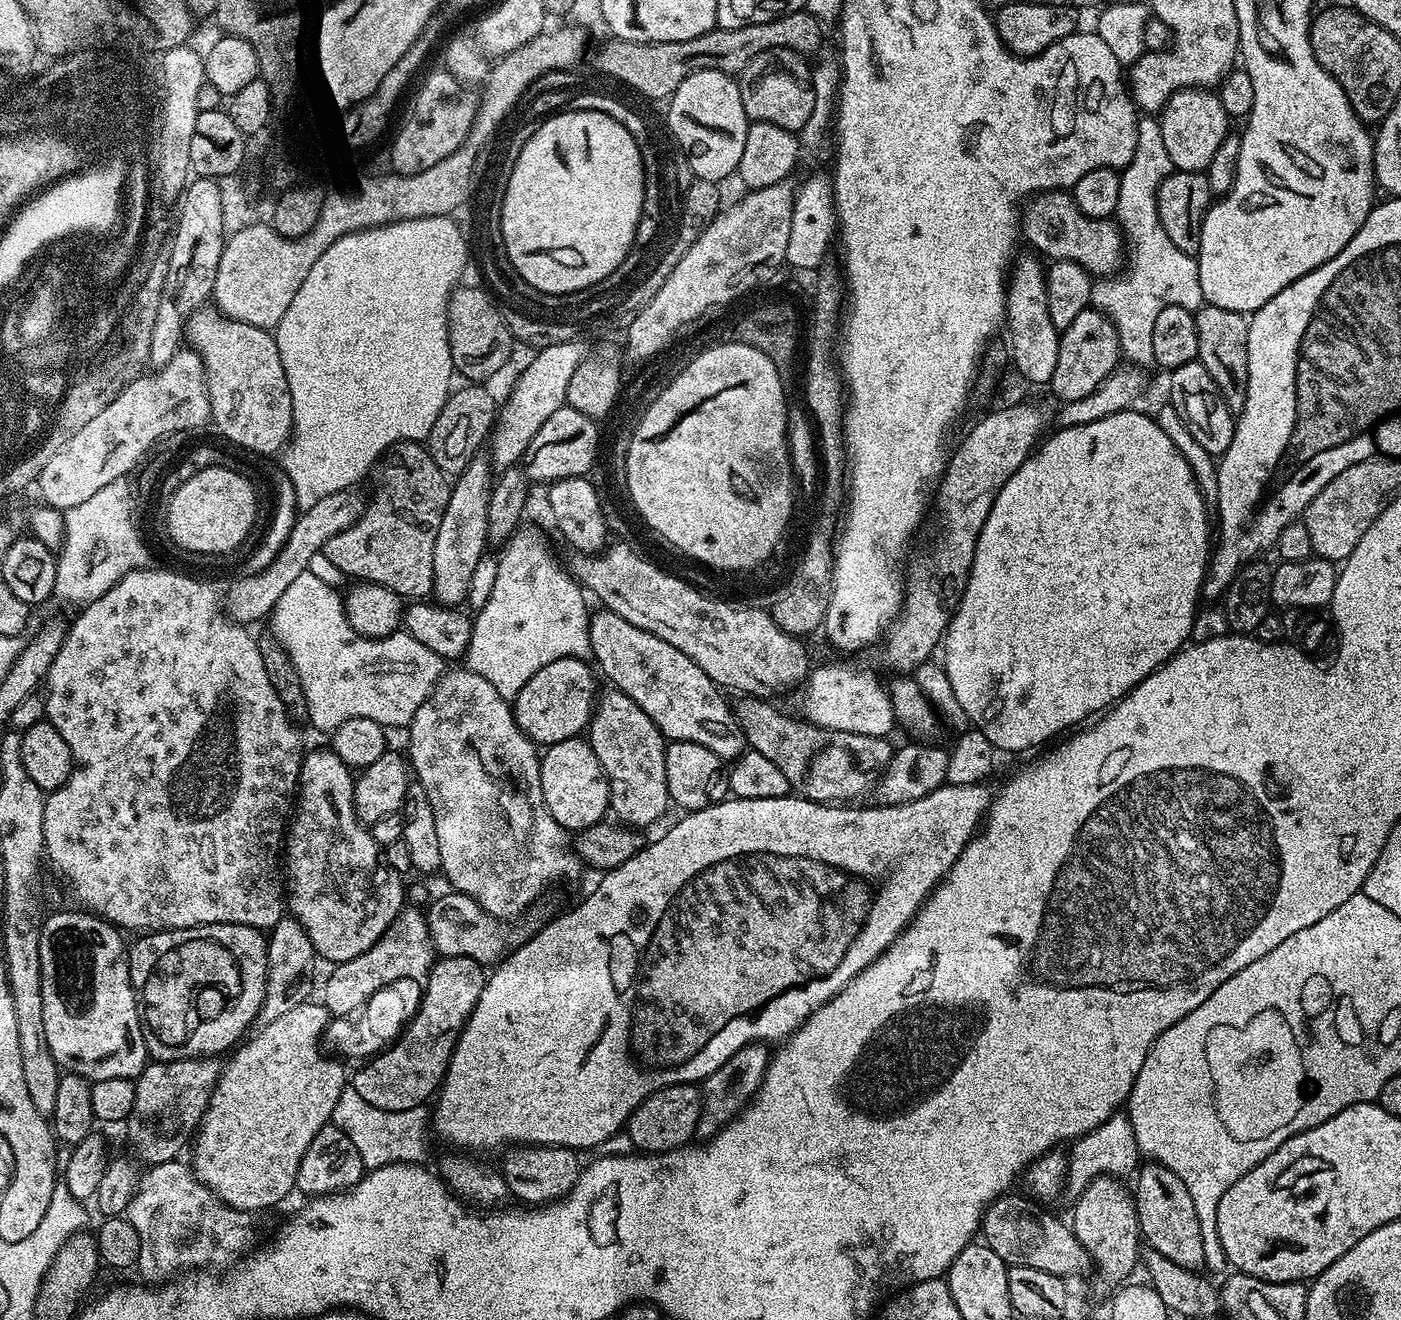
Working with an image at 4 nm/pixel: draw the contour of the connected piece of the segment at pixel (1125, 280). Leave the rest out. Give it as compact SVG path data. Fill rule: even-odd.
M1152 114L1141 115L1134 158L1120 172L1118 206L1114 217L1128 247L1126 267L1115 278L1093 283L1091 302L1091 307L1110 318L1120 343L1120 355L1132 366L1153 363L1154 321L1162 310L1166 310L1166 306L1195 310L1205 303L1202 282L1198 282L1195 256L1178 250L1178 246L1170 242L1158 214L1158 186L1173 171L1159 119Z

